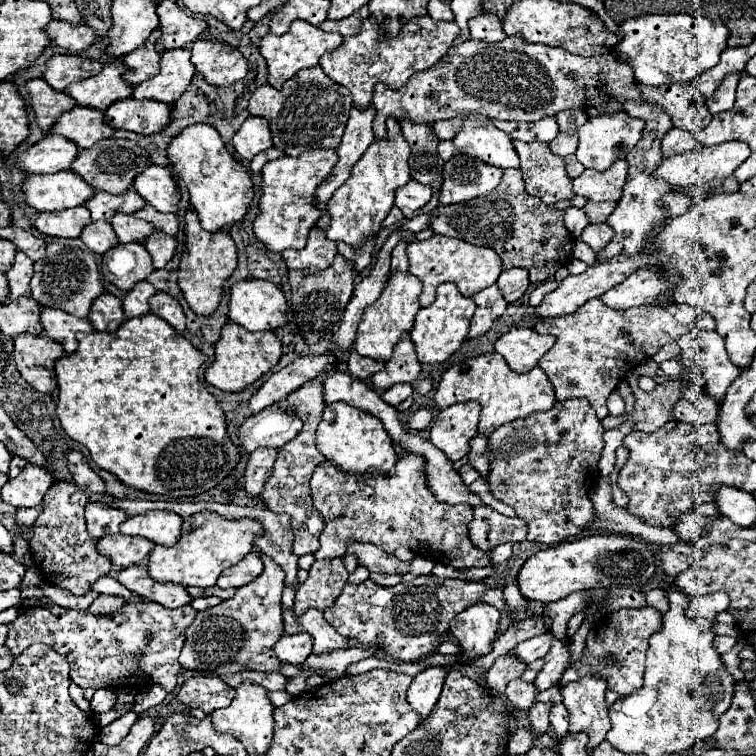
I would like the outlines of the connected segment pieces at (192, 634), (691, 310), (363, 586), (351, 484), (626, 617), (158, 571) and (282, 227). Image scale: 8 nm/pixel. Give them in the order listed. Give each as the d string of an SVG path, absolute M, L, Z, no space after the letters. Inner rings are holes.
M259 550L255 552L263 560L263 572L253 582L237 588L231 600L225 600L215 608L197 612L193 624L187 626L187 640L179 656L179 664L185 670L197 670L209 676L223 678L243 670L281 672L281 668L285 666L283 662L277 660L277 656L273 656L273 650L271 650L271 646L283 636L281 590L285 586L283 584L285 574L273 558L269 558ZM215 644L219 646L217 652L211 650L211 646Z
M593 298L579 306L573 314L559 316L559 318L543 318L535 324L535 332L539 334L555 334L555 344L553 348L539 360L539 368L549 376L555 396L559 402L569 400L569 398L585 398L591 408L597 412L597 418L603 420L607 412L607 396L617 388L617 384L625 378L627 372L637 368L641 360L655 356L661 346L667 342L675 342L681 334L687 334L689 330L695 328L695 318L701 314L699 308L689 306L689 304L669 304L665 308L661 306L643 306L643 308L629 308L629 310L613 310L607 308L599 298Z
M417 576L409 584L397 584L383 588L365 580L357 586L347 584L335 604L325 608L325 620L347 638L357 640L361 646L379 646L379 652L395 662L421 662L429 654L437 652L441 644L441 632L449 632L449 622L465 610L469 604L483 600L497 610L505 610L501 588L489 588L481 582L447 578L443 584L429 576Z
M401 454L399 456L399 460L397 460L397 464L395 464L395 468L391 468L391 472L387 472L385 476L381 476L381 474L371 474L371 476L351 476L351 474L343 474L343 472L339 472L333 464L329 464L329 462L325 462L325 464L321 464L319 468L315 468L315 472L313 472L313 476L311 476L311 494L313 494L313 506L319 510L319 514L323 516L323 520L325 520L325 528L323 528L323 532L321 532L321 548L315 552L315 556L343 556L345 554L345 542L347 540L357 540L357 542L371 542L371 544L375 544L375 546L379 546L383 552L387 552L387 554L393 554L399 546L403 546L403 548L409 548L409 550L413 550L417 556L421 556L421 558L429 558L429 560L433 560L433 562L439 562L439 564L447 564L447 566L453 566L453 568L471 568L471 566L477 566L477 568L483 568L483 566L491 566L493 562L491 562L491 552L479 552L479 548L475 548L475 544L471 544L471 540L467 540L467 520L471 520L471 506L467 506L467 504L439 504L433 496L431 496L431 492L429 492L429 488L427 488L427 484L423 484L425 480L423 480L423 460L419 460L419 456L413 456L413 454Z
M639 608L639 610L617 610L603 616L587 634L585 650L579 660L567 668L561 676L559 688L567 686L571 680L583 676L599 676L607 682L607 688L617 692L619 696L627 696L643 686L643 672L645 672L645 652L647 640L653 632L661 626L661 614L653 608Z
M199 512L183 520L181 538L173 546L157 544L149 554L149 574L159 582L173 582L181 586L213 586L217 576L243 560L253 548L253 536L263 534L263 526L257 520L227 520L215 512Z
M309 150L297 158L283 156L263 166L261 198L253 220L253 234L261 244L265 244L271 252L283 252L289 248L301 250L305 246L311 228L319 218L319 210L315 210L313 204L315 188L329 176L335 162L335 150Z

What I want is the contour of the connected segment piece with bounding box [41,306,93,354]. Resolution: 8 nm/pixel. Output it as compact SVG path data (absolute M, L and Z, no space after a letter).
M41 308L41 326L49 338L63 344L65 352L71 354L77 350L77 332L91 332L93 326L89 320L71 316L69 312L63 312L59 308Z

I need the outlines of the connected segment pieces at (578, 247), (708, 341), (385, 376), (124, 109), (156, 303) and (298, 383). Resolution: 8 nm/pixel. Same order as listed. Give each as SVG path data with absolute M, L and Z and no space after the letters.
M575 242L573 256L575 256L575 258L579 258L579 260L583 260L587 266L593 266L593 264L595 264L595 252L593 252L589 246L581 244L581 242Z
M695 330L677 340L681 348L681 366L685 370L701 370L707 380L707 392L715 396L725 396L729 384L741 374L737 366L731 364L723 338L717 332Z
M403 338L395 350L391 360L385 364L381 372L377 372L373 380L373 388L385 390L399 382L415 382L421 374L421 364L417 360L417 352L413 348L413 342L409 338Z
M125 98L111 104L103 116L105 124L115 130L129 130L137 134L155 134L169 122L171 108L155 100Z
M157 292L155 296L151 296L149 306L151 306L151 312L153 314L157 314L163 320L167 320L177 332L183 332L185 330L185 314L183 314L183 308L181 308L181 304L171 294Z
M333 354L305 356L305 358L299 358L299 360L291 362L291 364L287 364L279 372L273 372L261 384L261 388L253 394L253 398L249 400L251 414L261 412L263 408L267 408L267 406L283 400L287 394L299 390L303 384L307 384L313 378L317 378L333 362L335 362Z

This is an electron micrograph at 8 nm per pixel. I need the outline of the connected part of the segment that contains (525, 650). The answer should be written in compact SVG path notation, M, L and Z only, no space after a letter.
M541 634L541 636L535 636L535 638L529 638L525 642L519 642L511 654L515 654L515 658L519 658L521 662L525 664L531 664L539 658L543 658L547 652L549 652L549 646L551 646L551 634Z

